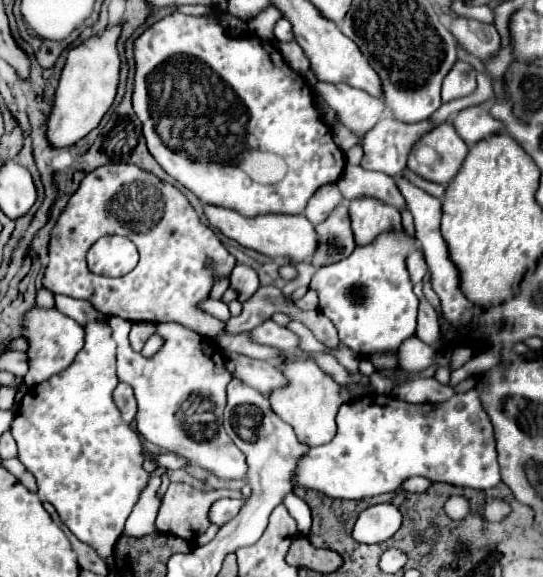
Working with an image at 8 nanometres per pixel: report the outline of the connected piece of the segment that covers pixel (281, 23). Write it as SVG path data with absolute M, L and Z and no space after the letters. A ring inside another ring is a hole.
M279 19L279 21L277 21L273 33L275 33L275 37L277 37L279 43L293 41L293 31L291 31L291 27L289 27L289 21L285 21L285 19Z

